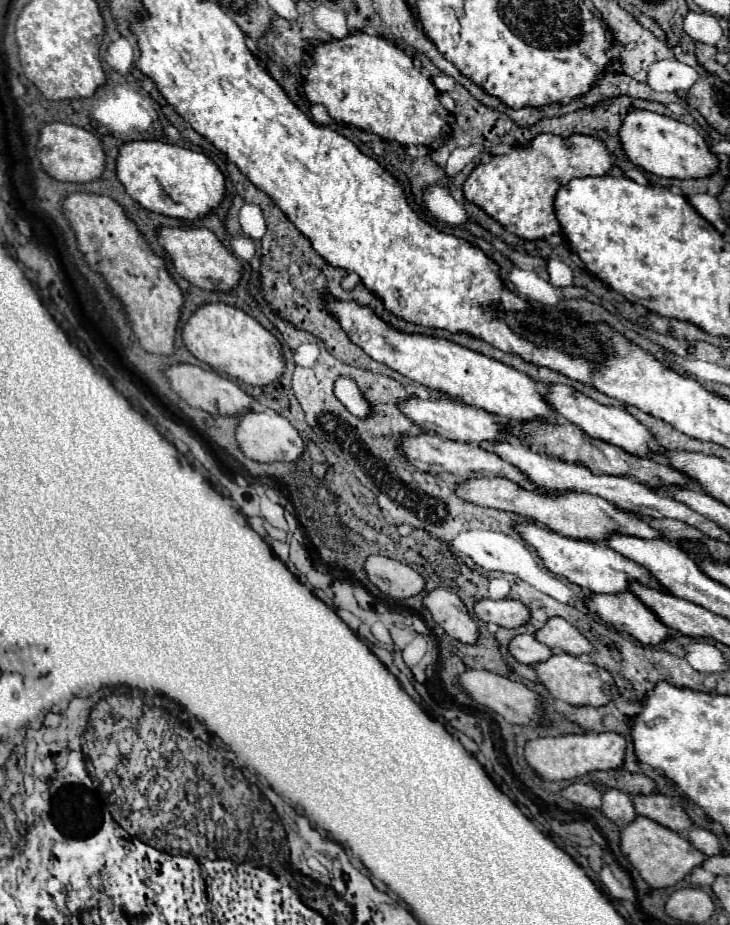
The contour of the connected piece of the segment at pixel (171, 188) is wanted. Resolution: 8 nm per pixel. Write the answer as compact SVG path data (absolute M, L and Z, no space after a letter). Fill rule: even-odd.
M131 140L119 148L117 156L117 178L125 186L127 194L145 206L151 212L197 220L211 212L211 208L219 206L225 194L225 178L221 170L209 160L203 152L187 150L175 144L159 142L159 140ZM161 186L167 190L169 198L163 196Z

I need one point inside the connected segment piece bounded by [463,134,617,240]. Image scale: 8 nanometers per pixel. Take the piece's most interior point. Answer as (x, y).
(518, 189)

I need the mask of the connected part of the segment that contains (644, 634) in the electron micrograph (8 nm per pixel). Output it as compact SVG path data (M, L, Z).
M629 590L617 594L589 594L585 604L591 612L599 614L603 622L615 626L619 632L627 632L645 646L655 646L669 636L667 626Z

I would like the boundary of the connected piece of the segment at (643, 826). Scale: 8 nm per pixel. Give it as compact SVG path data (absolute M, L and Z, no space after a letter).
M637 816L629 826L621 830L621 852L625 858L639 870L641 878L651 888L669 888L675 886L679 880L683 880L693 868L701 866L705 860L705 854L697 848L691 848L683 836L677 832L671 832L669 828L645 818Z

